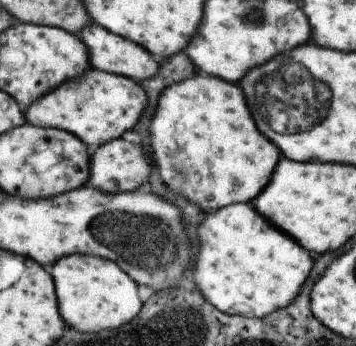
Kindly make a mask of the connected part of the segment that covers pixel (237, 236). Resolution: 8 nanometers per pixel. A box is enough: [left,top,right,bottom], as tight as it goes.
[191,204,312,317]

